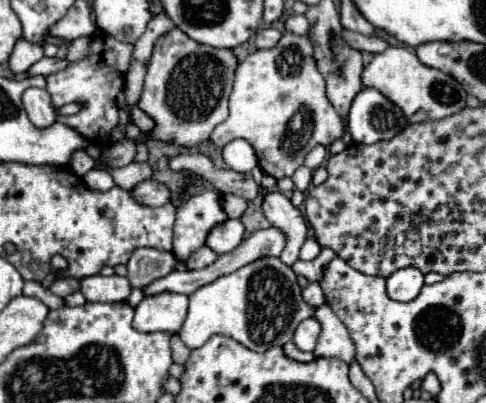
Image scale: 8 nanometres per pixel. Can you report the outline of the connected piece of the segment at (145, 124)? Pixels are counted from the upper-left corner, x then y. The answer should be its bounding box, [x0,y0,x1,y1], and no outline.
[125,106,155,136]

